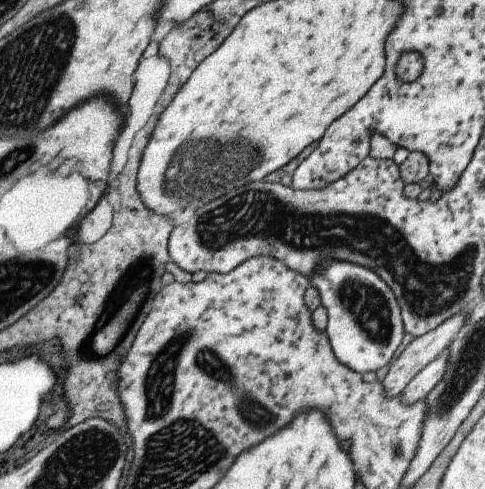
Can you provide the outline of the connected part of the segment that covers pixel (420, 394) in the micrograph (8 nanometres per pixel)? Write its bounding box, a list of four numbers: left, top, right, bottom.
[400,351,450,404]

